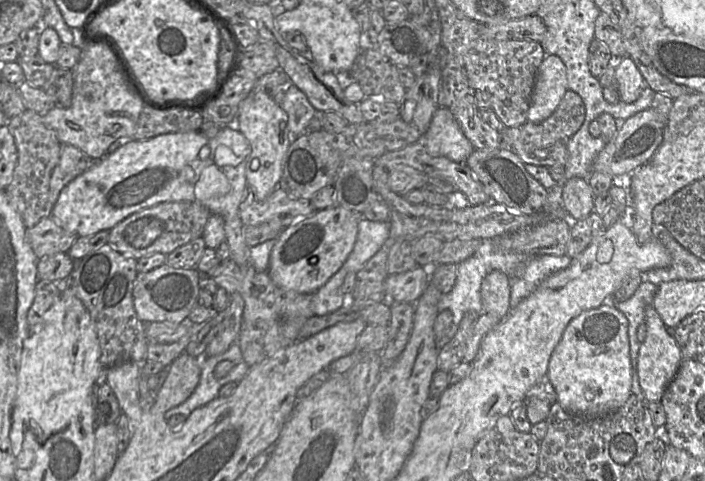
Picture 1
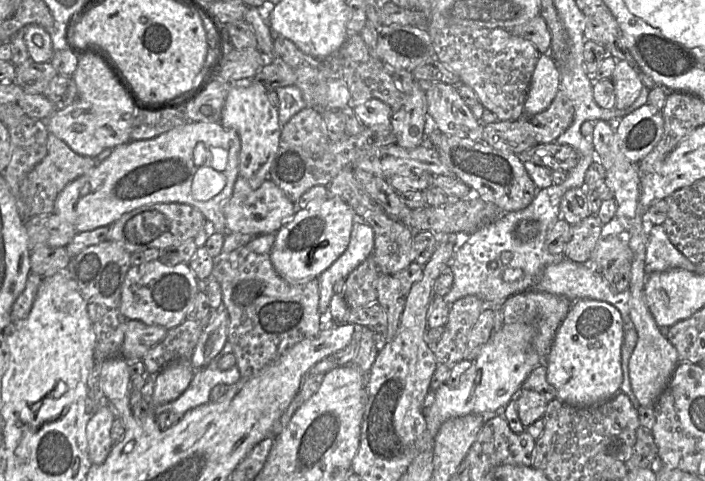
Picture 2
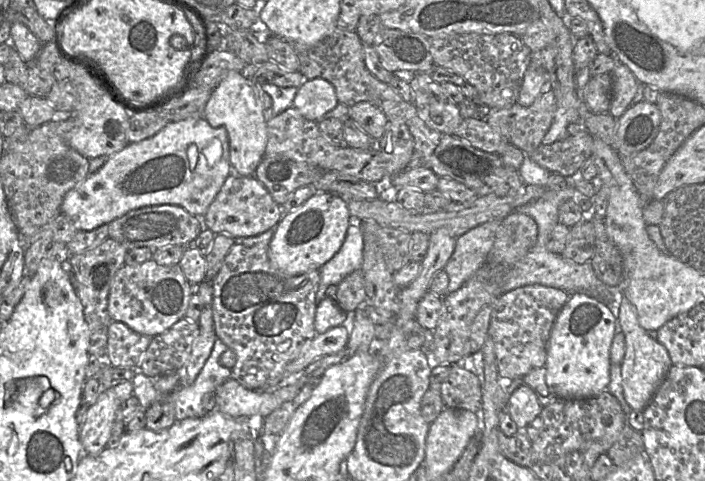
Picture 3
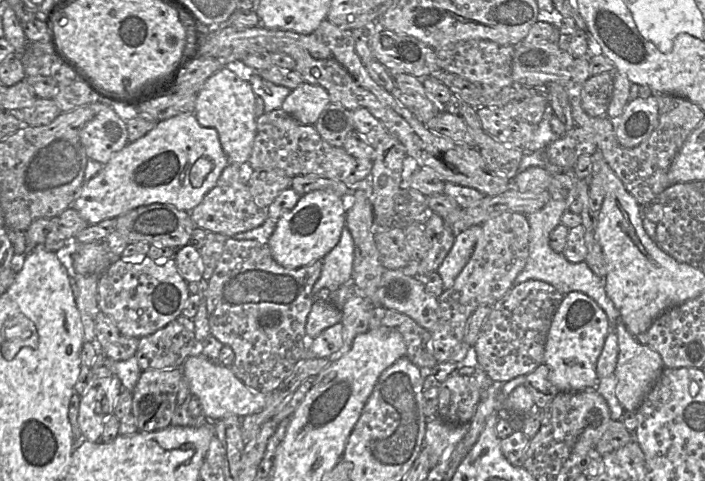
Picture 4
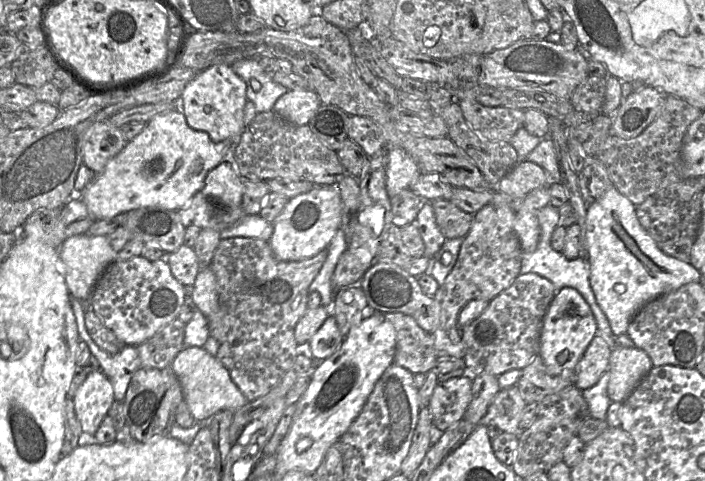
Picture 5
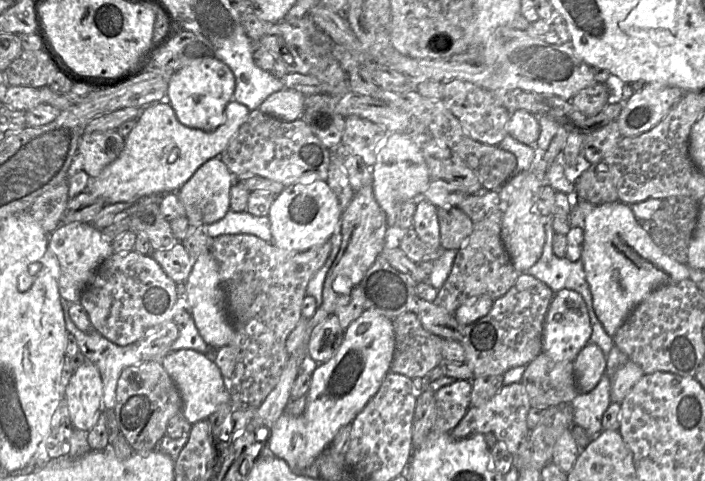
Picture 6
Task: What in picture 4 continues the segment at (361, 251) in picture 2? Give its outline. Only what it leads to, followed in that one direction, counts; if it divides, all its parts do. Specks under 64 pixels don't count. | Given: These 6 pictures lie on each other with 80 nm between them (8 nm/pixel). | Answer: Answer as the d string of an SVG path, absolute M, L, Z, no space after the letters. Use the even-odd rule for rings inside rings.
M344 227L338 244L323 258L321 273L312 288L313 303L324 302L317 295L321 289L329 290L329 300L340 286L352 281L355 245L351 232Z

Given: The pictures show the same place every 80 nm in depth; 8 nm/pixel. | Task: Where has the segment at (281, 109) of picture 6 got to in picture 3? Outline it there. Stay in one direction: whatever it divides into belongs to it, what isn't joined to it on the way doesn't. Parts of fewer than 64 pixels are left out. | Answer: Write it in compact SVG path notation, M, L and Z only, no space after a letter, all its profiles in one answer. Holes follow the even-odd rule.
M316 78L304 80L297 90L292 107L306 119L318 122L338 104L333 84L325 79Z

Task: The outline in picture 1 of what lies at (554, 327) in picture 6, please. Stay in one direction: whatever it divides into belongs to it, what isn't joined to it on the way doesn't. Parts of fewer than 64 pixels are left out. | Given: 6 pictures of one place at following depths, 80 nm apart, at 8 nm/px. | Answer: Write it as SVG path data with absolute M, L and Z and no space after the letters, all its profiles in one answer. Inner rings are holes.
M612 303L583 311L569 322L551 354L547 371L564 409L586 417L599 417L625 404L632 394L633 375L628 327L627 318Z

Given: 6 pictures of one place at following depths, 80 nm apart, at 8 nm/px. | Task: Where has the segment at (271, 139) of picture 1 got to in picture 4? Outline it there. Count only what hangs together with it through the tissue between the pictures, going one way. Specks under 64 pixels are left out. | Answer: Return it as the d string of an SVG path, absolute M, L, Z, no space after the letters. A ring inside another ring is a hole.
M224 66L210 76L196 95L194 115L203 127L217 130L221 146L229 163L247 163L257 129L255 116L256 94L250 83Z

